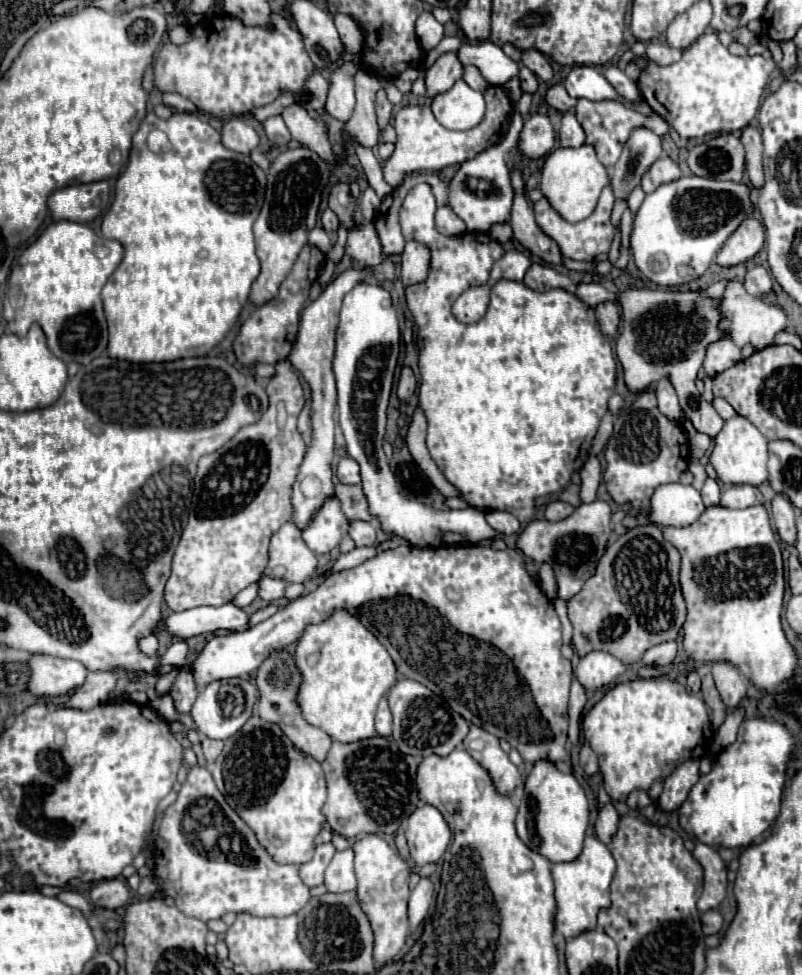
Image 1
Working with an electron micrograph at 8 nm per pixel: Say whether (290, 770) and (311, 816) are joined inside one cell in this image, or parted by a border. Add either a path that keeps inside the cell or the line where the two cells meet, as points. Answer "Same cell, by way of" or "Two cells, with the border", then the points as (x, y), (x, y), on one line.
Same cell, by way of (300, 796)

